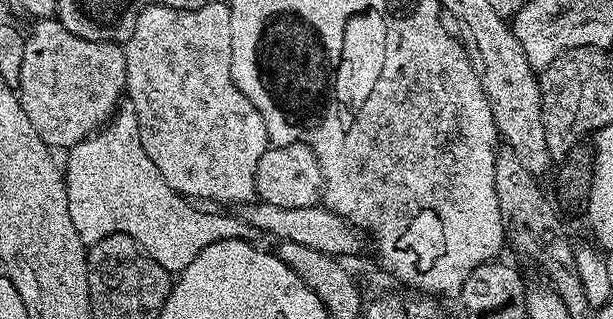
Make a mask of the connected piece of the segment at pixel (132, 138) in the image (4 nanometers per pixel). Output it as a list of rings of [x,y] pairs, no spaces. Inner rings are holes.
[[[129,105],[120,106],[104,127],[94,135],[83,139],[77,146],[66,152],[65,178],[67,180],[67,196],[69,197],[69,217],[73,217],[73,229],[81,237],[84,245],[101,241],[101,237],[109,237],[113,233],[128,235],[138,241],[139,246],[147,252],[157,265],[161,265],[169,273],[186,272],[189,261],[197,257],[197,253],[210,251],[215,243],[230,243],[232,240],[245,241],[256,245],[262,244],[265,232],[249,225],[238,213],[222,215],[222,210],[198,211],[184,196],[178,195],[157,173],[157,165],[149,161],[149,153],[145,153],[145,145],[141,145],[141,133],[137,125],[137,113]]]

